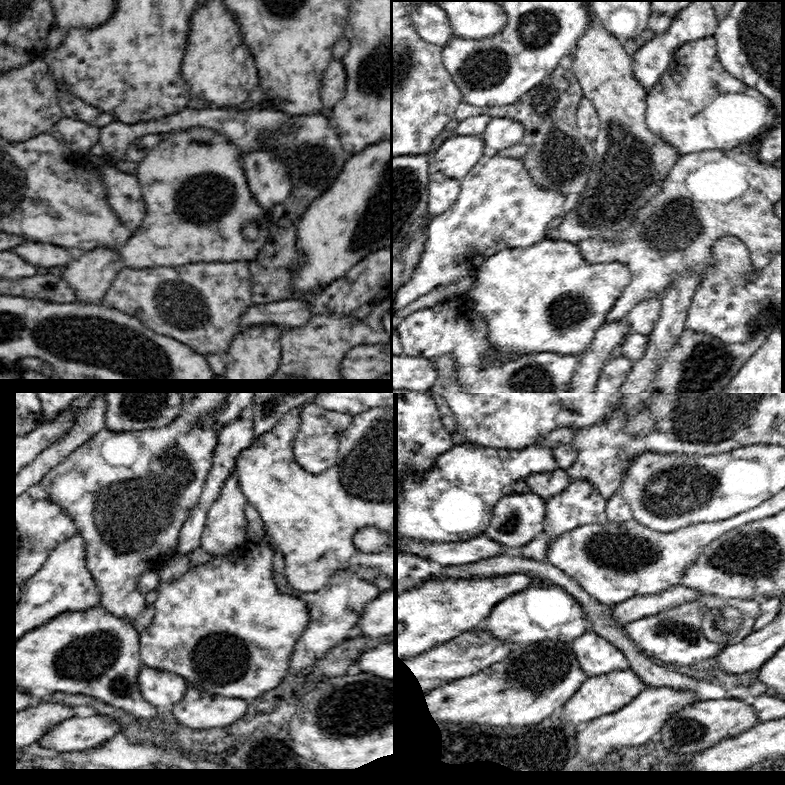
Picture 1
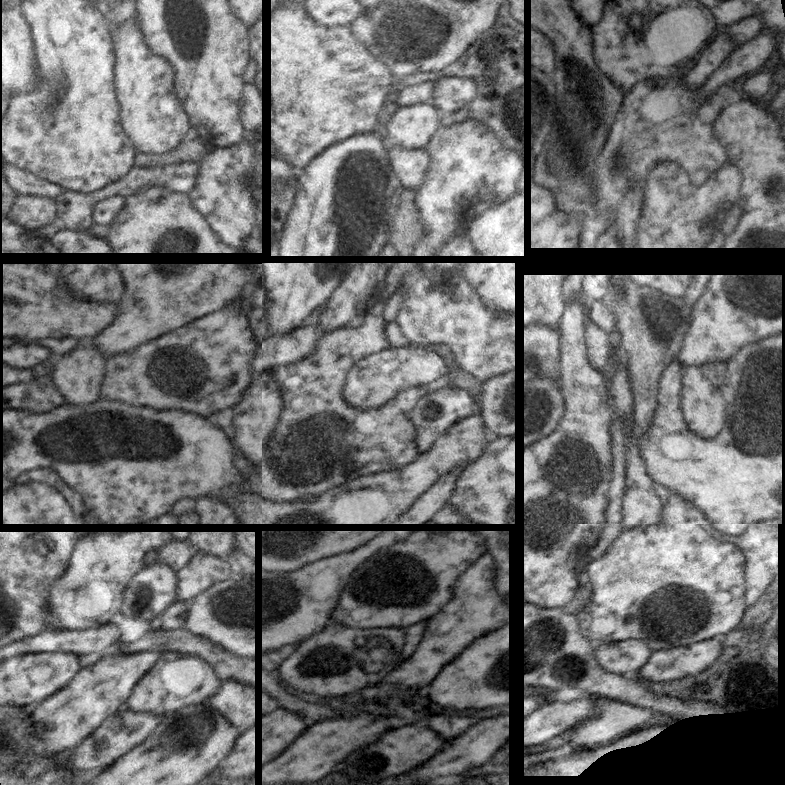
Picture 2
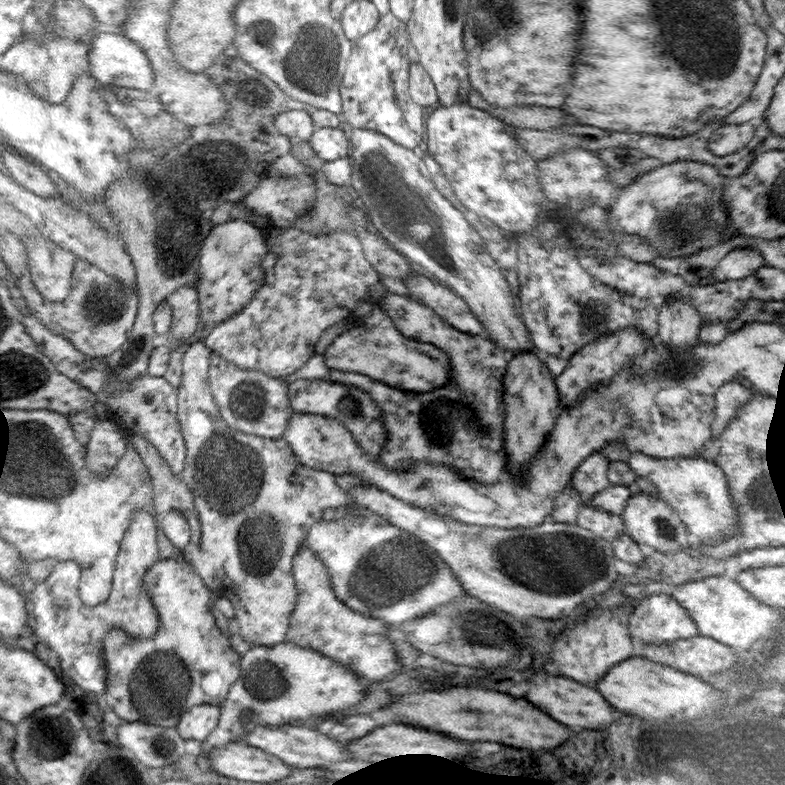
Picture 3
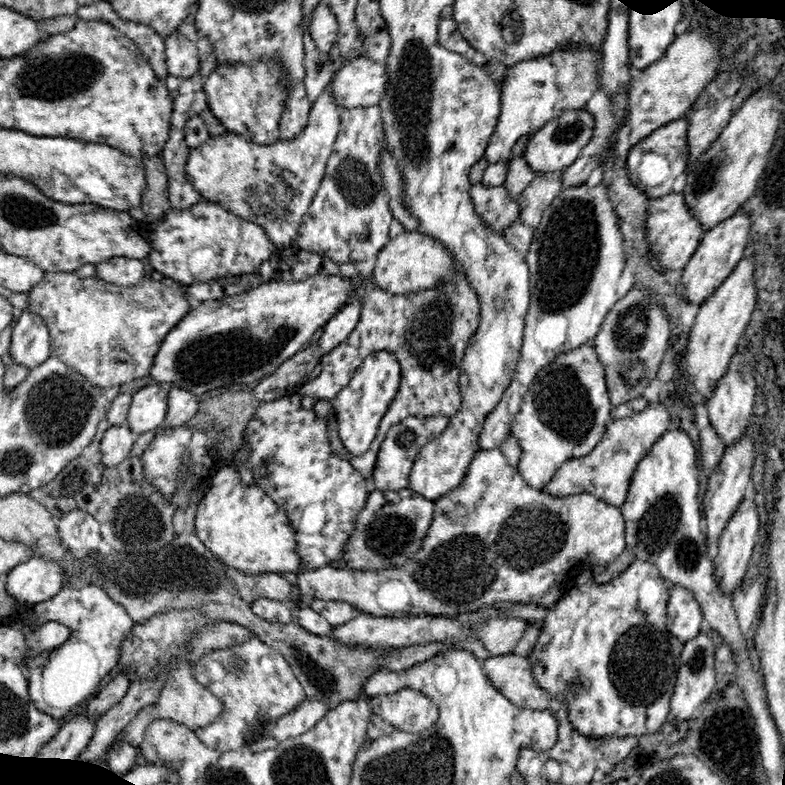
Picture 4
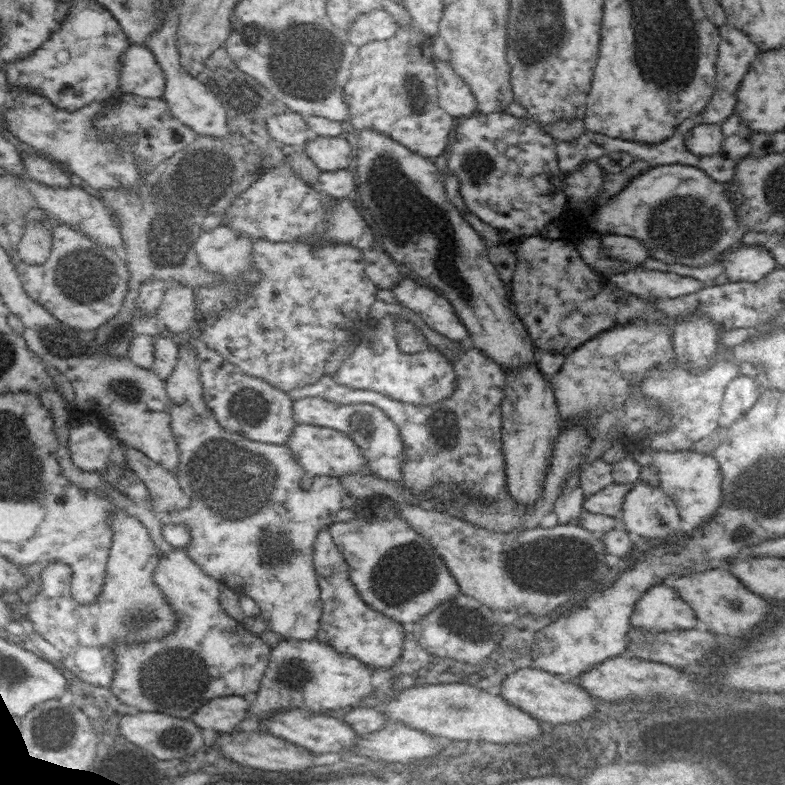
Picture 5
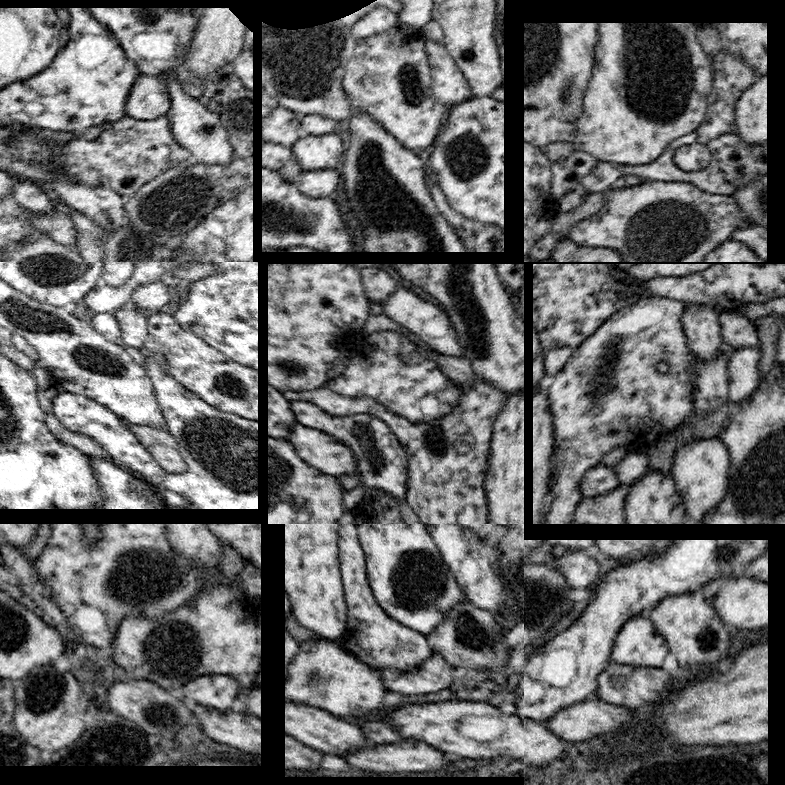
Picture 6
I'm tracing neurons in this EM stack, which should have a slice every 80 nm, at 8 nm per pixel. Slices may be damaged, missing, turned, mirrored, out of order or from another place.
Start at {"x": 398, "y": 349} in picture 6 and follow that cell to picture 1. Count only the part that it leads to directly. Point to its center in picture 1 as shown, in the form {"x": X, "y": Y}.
{"x": 363, "y": 364}

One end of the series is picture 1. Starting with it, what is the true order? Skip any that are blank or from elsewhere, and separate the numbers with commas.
1, 2, 4, 3, 5, 6

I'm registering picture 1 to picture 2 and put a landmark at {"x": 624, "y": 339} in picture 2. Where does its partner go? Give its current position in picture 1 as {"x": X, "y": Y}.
{"x": 655, "y": 373}

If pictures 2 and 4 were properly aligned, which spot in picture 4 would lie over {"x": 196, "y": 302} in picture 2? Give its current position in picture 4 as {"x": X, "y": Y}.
{"x": 299, "y": 206}

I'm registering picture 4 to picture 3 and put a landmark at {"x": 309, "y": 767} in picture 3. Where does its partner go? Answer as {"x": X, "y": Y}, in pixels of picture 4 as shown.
{"x": 743, "y": 491}

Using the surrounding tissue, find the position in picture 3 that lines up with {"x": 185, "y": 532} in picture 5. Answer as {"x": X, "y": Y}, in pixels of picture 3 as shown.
{"x": 183, "y": 527}

